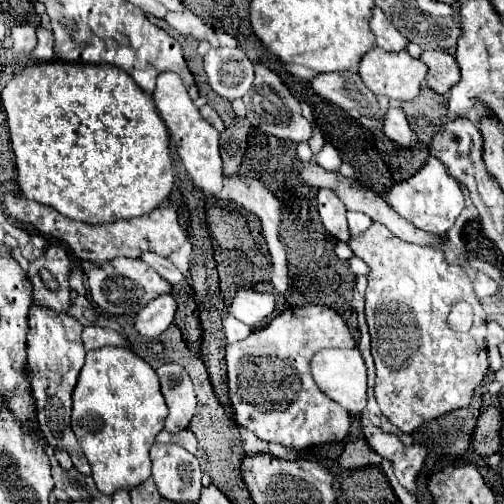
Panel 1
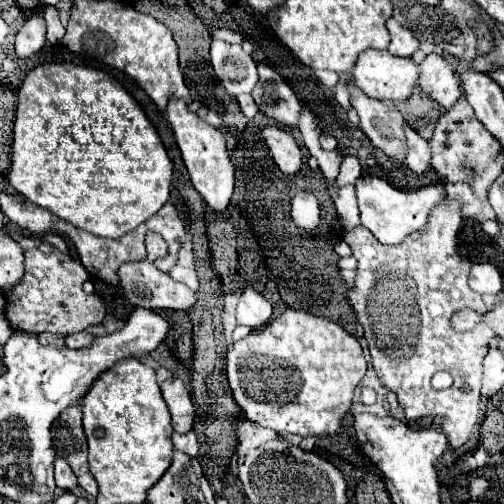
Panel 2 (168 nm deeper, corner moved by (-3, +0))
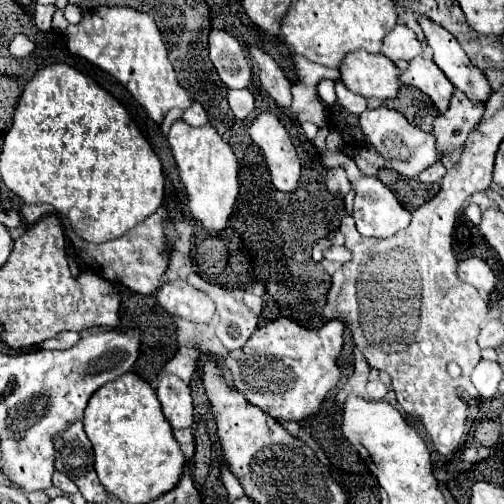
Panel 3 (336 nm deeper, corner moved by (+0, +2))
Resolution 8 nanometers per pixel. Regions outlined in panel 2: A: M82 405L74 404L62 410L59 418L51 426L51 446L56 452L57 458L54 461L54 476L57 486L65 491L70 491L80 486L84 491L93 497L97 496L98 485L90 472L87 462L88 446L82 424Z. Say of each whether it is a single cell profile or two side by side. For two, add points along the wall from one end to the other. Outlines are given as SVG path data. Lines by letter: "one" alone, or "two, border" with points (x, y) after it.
A: two, border (57, 457), (62, 457), (71, 467), (79, 485)

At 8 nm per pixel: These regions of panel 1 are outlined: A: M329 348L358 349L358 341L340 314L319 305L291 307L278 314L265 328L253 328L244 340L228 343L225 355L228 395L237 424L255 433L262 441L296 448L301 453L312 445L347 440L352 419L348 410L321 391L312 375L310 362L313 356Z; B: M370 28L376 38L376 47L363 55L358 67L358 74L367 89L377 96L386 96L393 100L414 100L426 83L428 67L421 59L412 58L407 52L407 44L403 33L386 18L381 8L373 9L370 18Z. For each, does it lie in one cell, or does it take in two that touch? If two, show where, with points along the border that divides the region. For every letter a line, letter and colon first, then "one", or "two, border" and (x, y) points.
A: one
B: two, border (376, 47), (378, 46), (392, 52), (399, 52), (402, 49), (406, 51)

